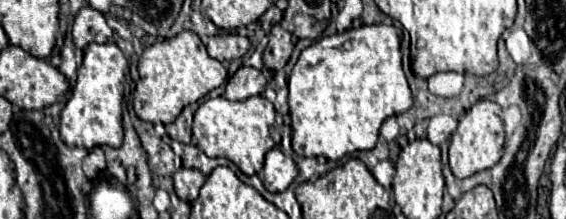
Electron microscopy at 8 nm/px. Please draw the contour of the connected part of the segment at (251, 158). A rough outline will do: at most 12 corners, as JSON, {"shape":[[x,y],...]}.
{"shape":[[263,95],[203,101],[193,137],[207,157],[245,175],[277,147],[277,113]]}

